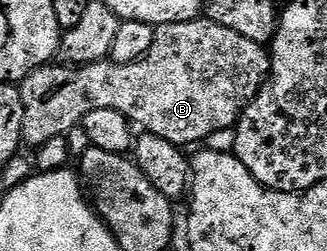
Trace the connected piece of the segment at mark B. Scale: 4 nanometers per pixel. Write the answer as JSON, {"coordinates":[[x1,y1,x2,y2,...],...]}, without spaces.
{"coordinates":[[210,20,165,24,156,29,150,48,132,62,104,60,84,66,48,64,28,74,21,83,25,100,23,141,28,147,37,148,49,140,66,136,82,123,85,116,89,116,89,112,117,104,123,115,146,133,156,134,175,146,191,148,194,142,206,143,207,138,213,136,213,132,221,132,221,128,234,127,243,115,243,109,258,96,270,72,268,51,253,40,245,40,245,36,233,32,233,28,225,28]]}

